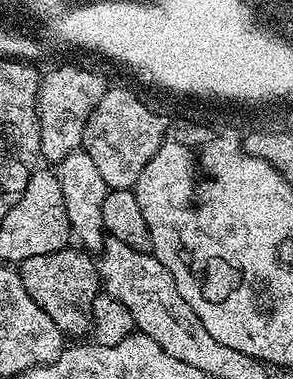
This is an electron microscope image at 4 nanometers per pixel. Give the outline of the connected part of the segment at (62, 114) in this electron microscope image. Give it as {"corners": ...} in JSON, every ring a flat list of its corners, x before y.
{"corners":[[54,67,41,76,38,84,38,120,40,121,41,158,57,165,83,146,86,122,95,105,108,90,108,82,98,71,86,67]]}

